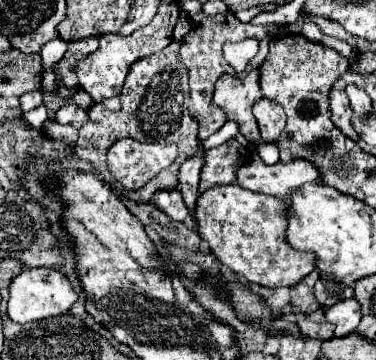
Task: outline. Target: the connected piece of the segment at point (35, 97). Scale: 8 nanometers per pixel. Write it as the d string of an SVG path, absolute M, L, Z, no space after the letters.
M37 90L37 94L27 94L27 96L21 98L21 110L23 110L23 112L29 112L29 110L41 106L41 104L43 104L43 94L41 94L41 90Z

